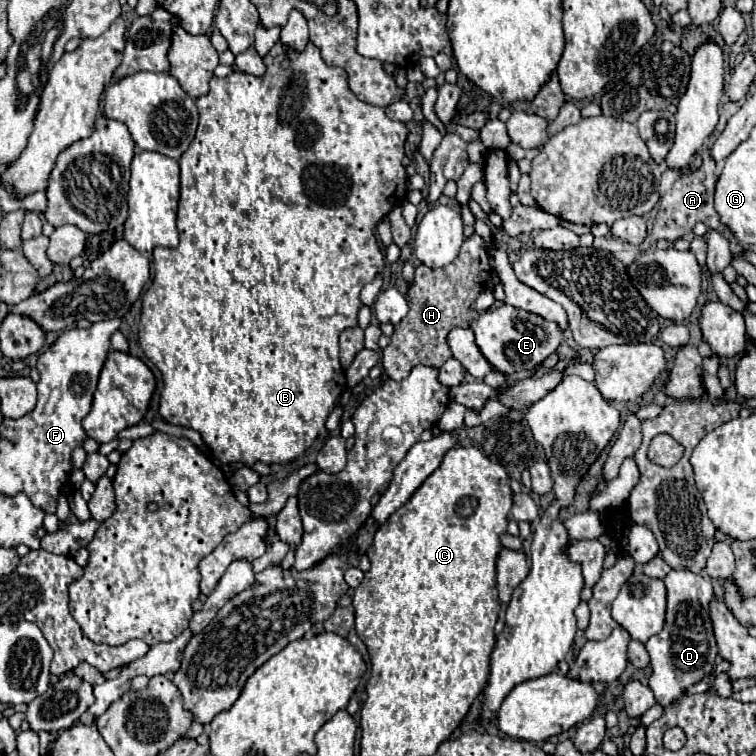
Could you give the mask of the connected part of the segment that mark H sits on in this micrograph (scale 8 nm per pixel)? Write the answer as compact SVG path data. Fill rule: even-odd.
M477 233L463 241L461 253L451 265L443 269L429 269L425 265L419 265L405 295L409 303L409 313L394 326L391 345L383 349L381 363L385 373L391 379L401 381L419 363L441 367L451 357L451 349L447 345L449 331L455 327L467 329L479 317L479 313L473 309L473 303L477 295L483 291L489 275L491 265L487 257L487 247Z

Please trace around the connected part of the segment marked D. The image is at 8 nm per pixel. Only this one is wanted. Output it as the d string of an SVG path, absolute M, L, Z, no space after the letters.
M671 571L663 579L667 585L667 619L659 635L653 635L645 647L651 657L649 689L661 707L677 703L687 687L699 683L715 667L717 643L709 619L709 601L713 599L711 581L691 571Z

